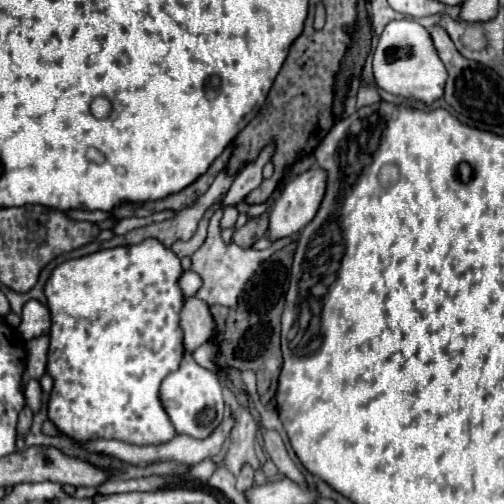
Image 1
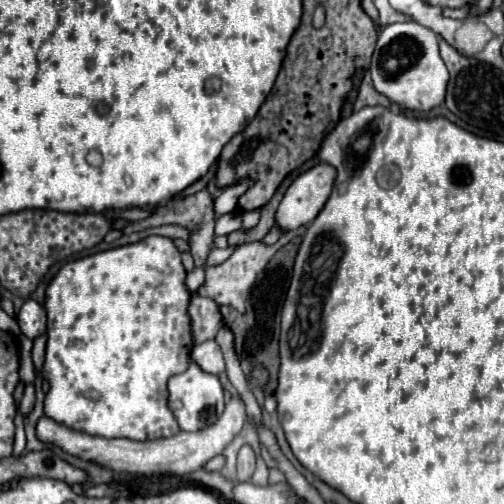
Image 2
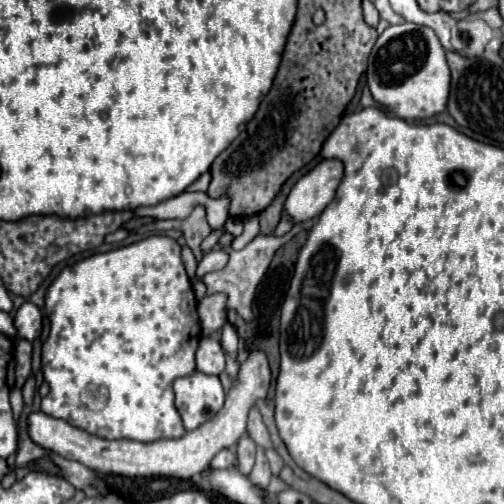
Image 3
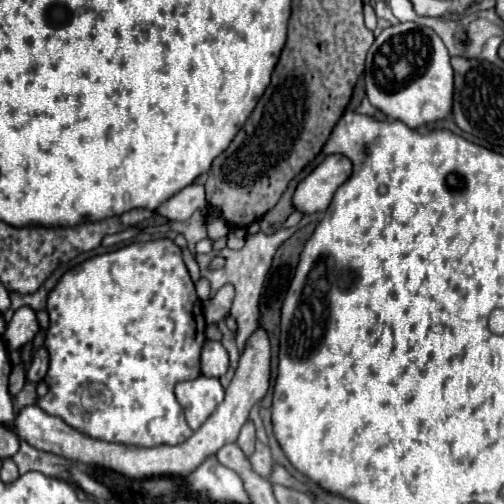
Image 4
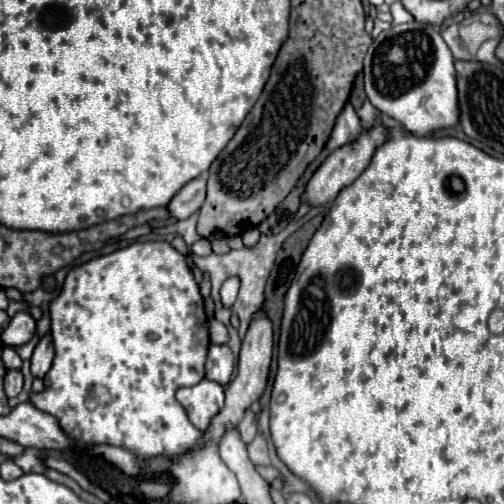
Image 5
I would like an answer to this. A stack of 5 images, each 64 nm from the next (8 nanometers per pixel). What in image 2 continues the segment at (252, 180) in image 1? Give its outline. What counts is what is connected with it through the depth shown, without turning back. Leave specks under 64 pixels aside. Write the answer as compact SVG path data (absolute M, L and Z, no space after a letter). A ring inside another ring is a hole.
M240 180L240 184L236 184L236 186L232 186L232 188L226 188L226 190L214 200L214 218L218 220L220 216L232 212L232 210L236 208L238 196L244 194L250 184L252 184L250 180Z

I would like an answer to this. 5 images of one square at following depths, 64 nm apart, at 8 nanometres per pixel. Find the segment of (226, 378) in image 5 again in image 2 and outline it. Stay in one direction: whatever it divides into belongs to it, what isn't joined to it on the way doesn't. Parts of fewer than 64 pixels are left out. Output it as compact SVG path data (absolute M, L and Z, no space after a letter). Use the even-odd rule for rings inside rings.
M206 340L204 344L196 344L192 350L192 360L208 374L224 372L224 356L216 340Z

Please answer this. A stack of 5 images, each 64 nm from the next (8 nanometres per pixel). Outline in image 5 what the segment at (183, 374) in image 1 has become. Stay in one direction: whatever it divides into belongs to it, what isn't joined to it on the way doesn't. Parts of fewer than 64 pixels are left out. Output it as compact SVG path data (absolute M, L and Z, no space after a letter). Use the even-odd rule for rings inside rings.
M202 380L196 386L180 388L176 392L178 402L184 406L188 420L200 428L206 430L212 422L212 418L222 410L224 406L224 388L212 380Z

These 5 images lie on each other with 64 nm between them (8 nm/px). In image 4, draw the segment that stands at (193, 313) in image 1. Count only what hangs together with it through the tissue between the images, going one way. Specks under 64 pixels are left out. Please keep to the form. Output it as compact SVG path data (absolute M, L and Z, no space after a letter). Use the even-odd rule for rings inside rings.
M224 284L224 288L220 288L212 300L204 302L204 318L208 324L218 322L220 318L228 316L230 306L232 306L232 296L234 296L232 284Z

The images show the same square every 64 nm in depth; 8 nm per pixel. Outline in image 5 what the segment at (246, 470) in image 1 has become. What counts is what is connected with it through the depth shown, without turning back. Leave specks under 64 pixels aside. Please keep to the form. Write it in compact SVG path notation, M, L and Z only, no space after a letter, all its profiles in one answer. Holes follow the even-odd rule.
M248 408L246 410L246 414L244 414L244 418L242 418L242 422L238 424L238 430L240 430L240 434L242 434L242 440L248 444L248 442L252 442L252 438L256 436L256 414Z

